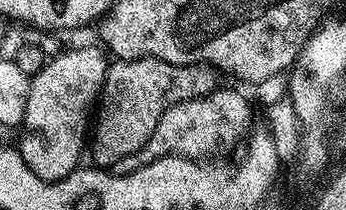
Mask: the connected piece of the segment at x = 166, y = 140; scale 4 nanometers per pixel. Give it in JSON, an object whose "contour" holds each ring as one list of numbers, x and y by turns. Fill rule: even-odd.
{"contour":[[219,89,211,95,189,99,172,105,162,114,152,137,134,155,116,161,112,168,115,175,126,175,144,163,163,159,166,155,181,155,183,159,205,160,218,157,221,151,230,151,241,144,251,130,250,103,238,91]]}

